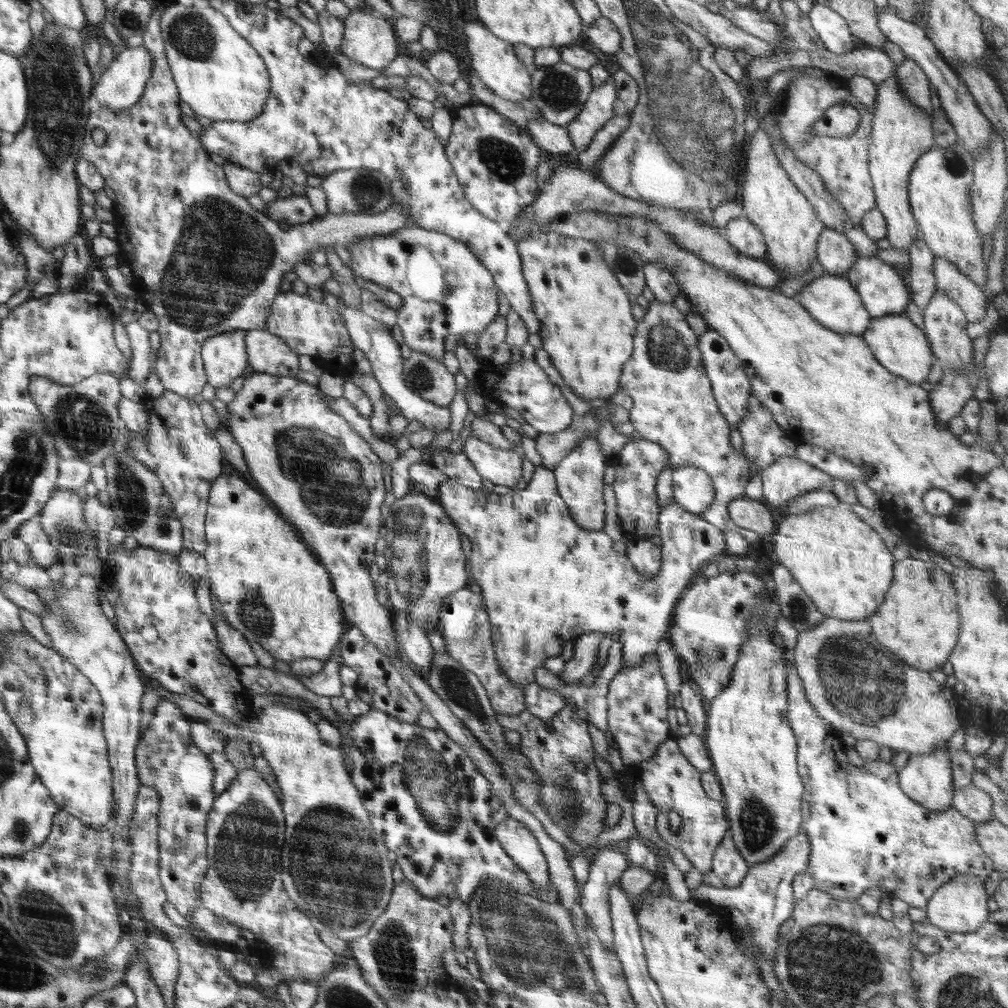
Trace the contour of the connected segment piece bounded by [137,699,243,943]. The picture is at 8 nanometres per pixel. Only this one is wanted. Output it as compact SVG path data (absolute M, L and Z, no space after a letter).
M162 699L158 703L154 717L143 732L142 738L138 740L138 776L141 783L154 787L160 795L160 812L158 812L159 878L167 900L174 905L180 915L193 923L196 928L200 928L203 934L210 939L235 943L236 940L243 938L242 927L207 910L199 898L200 883L210 867L207 861L208 815L217 796L213 791L214 765L208 755L192 743L190 720L176 703L168 699Z

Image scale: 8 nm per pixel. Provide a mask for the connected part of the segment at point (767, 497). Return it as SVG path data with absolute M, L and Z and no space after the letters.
M786 455L762 469L758 475L763 484L762 502L774 507L785 507L790 500L806 492L822 490L832 479L813 464Z

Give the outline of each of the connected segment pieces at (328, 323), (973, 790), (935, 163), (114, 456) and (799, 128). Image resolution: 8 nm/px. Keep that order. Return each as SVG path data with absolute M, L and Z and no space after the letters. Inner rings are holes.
M291 291L279 292L270 305L270 315L266 319L266 328L276 335L298 355L312 356L322 370L343 378L353 375L356 367L353 361L355 346L351 341L345 322L338 311L323 301L312 300L307 294Z
M970 783L960 789L954 789L952 807L976 823L993 818L993 800L990 795Z
M959 143L946 148L932 147L910 171L908 196L914 220L932 254L950 261L980 289L986 290L988 266L982 258L982 242L976 232L971 200L974 162Z
M128 450L112 452L104 458L102 467L106 472L107 503L116 515L116 525L121 526L127 536L136 538L140 547L168 550L170 554L180 557L184 548L182 523L174 515L170 498L154 470L134 459Z
M800 76L792 80L785 90L787 96L779 114L782 141L793 150L802 163L806 163L822 177L826 189L846 209L846 218L850 217L856 226L862 226L862 217L877 205L867 160L872 140L873 111L858 101L846 86L830 82L826 77ZM840 103L848 103L860 113L860 124L856 132L852 132L850 136L816 135L812 132L814 122L824 111Z

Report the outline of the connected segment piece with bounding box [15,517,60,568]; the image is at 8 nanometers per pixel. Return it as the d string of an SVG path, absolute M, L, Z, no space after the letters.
M38 517L26 520L15 531L15 536L30 549L31 557L40 567L60 562L58 550L50 544L50 536L42 530Z

